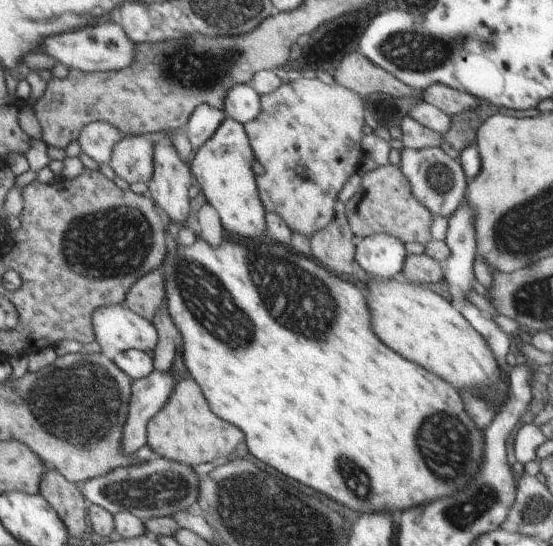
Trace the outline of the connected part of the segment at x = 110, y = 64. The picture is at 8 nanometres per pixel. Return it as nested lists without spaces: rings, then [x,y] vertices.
[[[103,20],[101,23],[93,27],[85,27],[77,29],[76,31],[70,33],[63,33],[62,35],[55,35],[46,39],[47,44],[43,44],[40,47],[45,48],[41,52],[45,52],[49,56],[55,58],[61,64],[64,64],[69,69],[81,69],[82,71],[91,72],[117,72],[127,68],[136,59],[135,45],[124,31],[124,28],[119,24],[119,22],[112,20]]]

